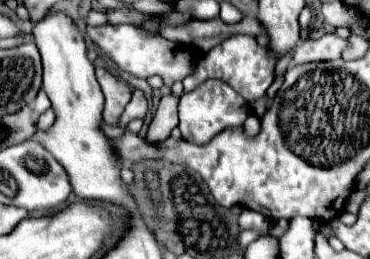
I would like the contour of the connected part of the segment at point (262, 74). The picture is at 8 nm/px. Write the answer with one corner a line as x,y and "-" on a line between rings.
231,35
229,39
225,39
223,43
219,43
217,47
213,47
209,53
205,53
201,57
201,61
197,63
195,73
185,77
183,85
185,85
187,91
193,91
203,81
207,81
211,77
217,77
217,79
223,79
225,83
229,83
237,93
241,93
245,101
253,103
253,101
261,99
265,95
265,91
269,89
269,85
273,83
275,63
277,63
277,59
273,59
271,53
265,47
257,45
255,37

